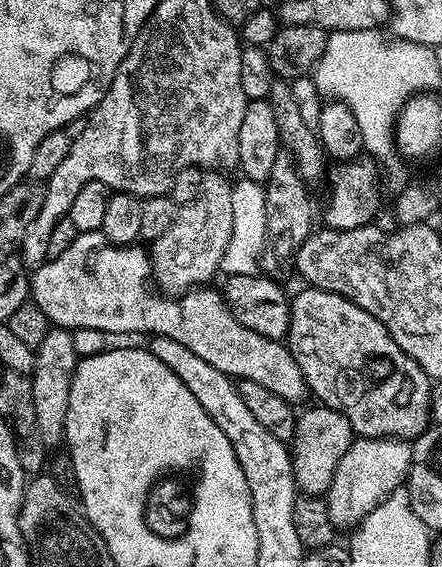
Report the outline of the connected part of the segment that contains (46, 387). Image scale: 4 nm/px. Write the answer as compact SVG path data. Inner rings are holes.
M53 326L42 337L42 345L34 348L36 360L30 376L34 389L34 414L38 421L38 433L45 448L56 449L65 442L66 409L70 409L70 385L76 372L78 357L74 353L72 332L58 326Z

